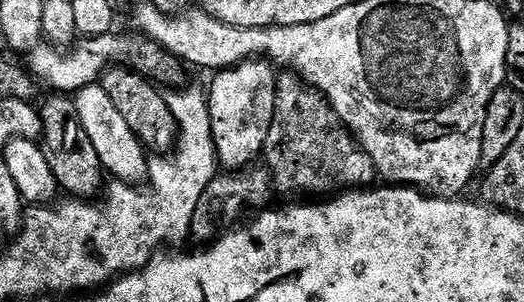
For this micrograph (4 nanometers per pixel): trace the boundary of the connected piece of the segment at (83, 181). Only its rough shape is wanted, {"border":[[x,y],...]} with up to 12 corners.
{"border":[[48,97],[39,143],[65,195],[95,199],[106,171],[75,101]]}

